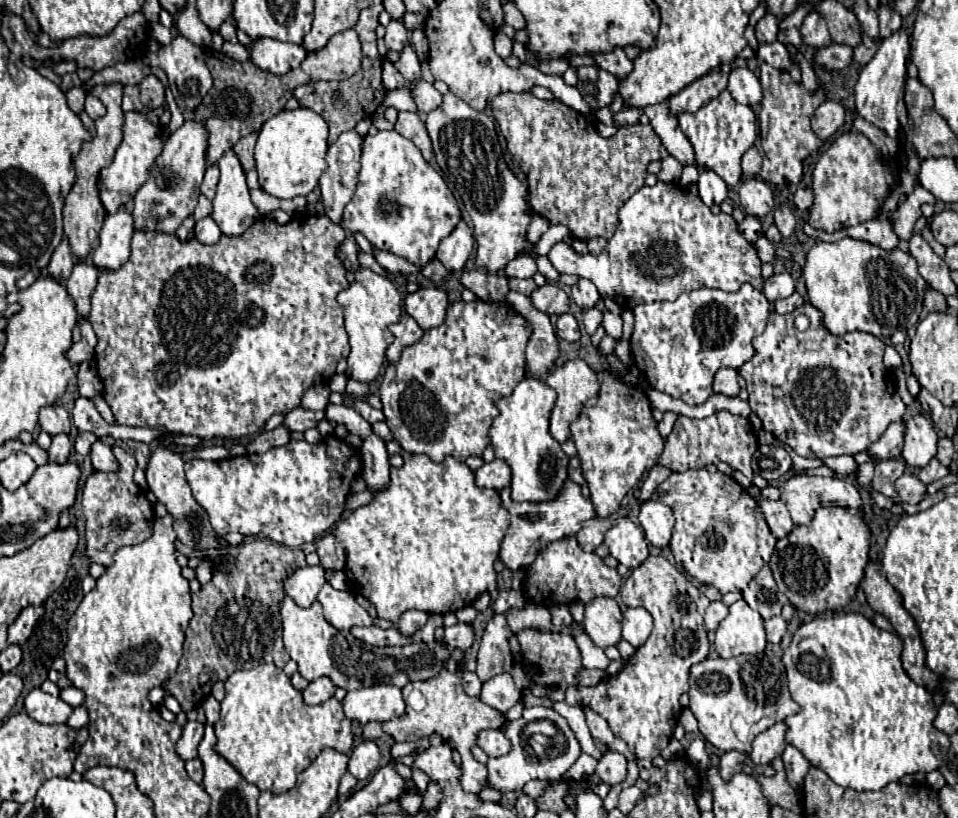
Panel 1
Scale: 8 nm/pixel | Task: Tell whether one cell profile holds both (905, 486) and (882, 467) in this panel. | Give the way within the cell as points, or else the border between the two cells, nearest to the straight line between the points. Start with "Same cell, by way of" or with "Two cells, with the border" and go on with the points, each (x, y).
Two cells, with the border (900, 501), (897, 491), (895, 490), (894, 483), (895, 480), (897, 480), (897, 478), (900, 478), (908, 469)

